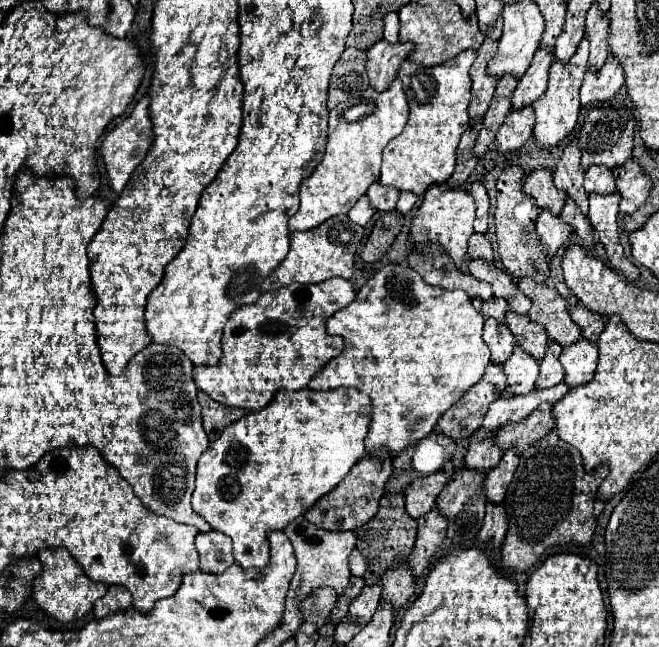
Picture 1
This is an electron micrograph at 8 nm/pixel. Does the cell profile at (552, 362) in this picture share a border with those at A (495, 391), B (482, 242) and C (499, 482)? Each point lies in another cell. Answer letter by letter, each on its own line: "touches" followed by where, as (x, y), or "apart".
A: apart
B: apart
C: apart

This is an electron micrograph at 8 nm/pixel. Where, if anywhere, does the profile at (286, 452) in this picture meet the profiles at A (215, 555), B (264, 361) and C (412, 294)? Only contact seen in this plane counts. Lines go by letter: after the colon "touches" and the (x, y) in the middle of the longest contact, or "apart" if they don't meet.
A: touches (231, 541)
B: touches (274, 395)
C: touches (363, 393)

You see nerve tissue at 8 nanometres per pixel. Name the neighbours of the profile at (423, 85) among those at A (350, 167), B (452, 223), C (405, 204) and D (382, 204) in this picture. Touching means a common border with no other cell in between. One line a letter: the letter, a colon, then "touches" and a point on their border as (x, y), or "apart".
A: touches (401, 130)
B: touches (432, 185)
C: touches (410, 191)
D: touches (390, 185)

